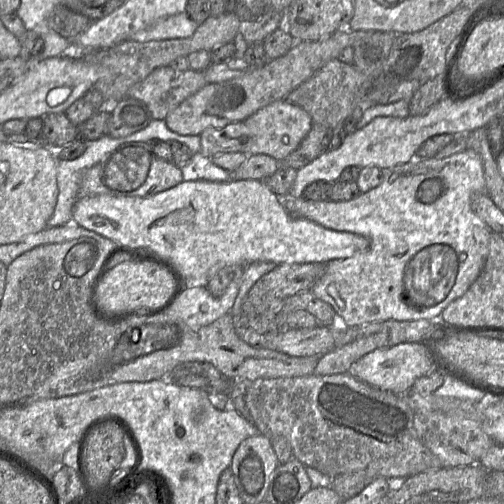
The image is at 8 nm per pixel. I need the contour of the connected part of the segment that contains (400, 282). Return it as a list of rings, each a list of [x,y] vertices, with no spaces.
[[[466,149],[442,159],[414,157],[407,163],[382,170],[381,184],[353,200],[293,200],[293,211],[299,217],[330,230],[363,236],[370,242],[365,251],[326,263],[324,276],[310,291],[330,304],[348,327],[386,320],[438,321],[443,310],[463,296],[478,278],[489,253],[493,231],[471,208],[473,194],[487,194],[482,160],[474,150]]]

